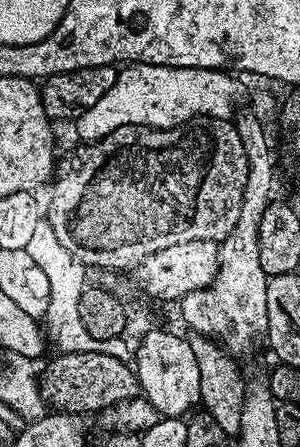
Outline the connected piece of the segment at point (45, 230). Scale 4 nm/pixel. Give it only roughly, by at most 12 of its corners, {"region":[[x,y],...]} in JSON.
{"region":[[48,219],[26,251],[47,273],[50,343],[64,354],[98,350],[129,362],[125,340],[95,340],[79,317],[87,268]]}

